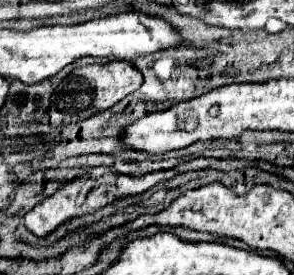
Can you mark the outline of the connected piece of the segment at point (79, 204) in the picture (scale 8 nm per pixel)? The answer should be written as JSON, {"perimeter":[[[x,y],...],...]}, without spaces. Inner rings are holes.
{"perimeter":[[[191,159],[191,161],[185,161],[181,165],[177,165],[175,169],[169,169],[169,171],[155,171],[155,173],[149,173],[149,175],[143,175],[143,177],[127,177],[127,175],[113,175],[113,173],[107,173],[103,177],[93,177],[93,175],[85,175],[85,177],[79,177],[75,181],[69,181],[65,183],[53,197],[45,199],[39,207],[31,209],[23,223],[25,227],[37,235],[37,237],[47,237],[49,233],[53,233],[59,225],[71,221],[73,217],[81,217],[81,215],[89,215],[101,207],[107,207],[111,205],[113,201],[117,199],[123,199],[123,197],[129,197],[129,195],[139,195],[139,193],[145,193],[147,189],[151,189],[153,185],[161,183],[161,181],[167,181],[167,179],[173,179],[177,173],[185,173],[189,171],[189,163],[191,163],[191,171],[197,171],[197,169],[207,169],[207,167],[215,167],[217,171],[233,171],[233,169],[245,169],[245,167],[259,167],[259,161],[245,161],[245,159],[215,159],[215,165],[211,161],[205,161],[205,159]]]}

